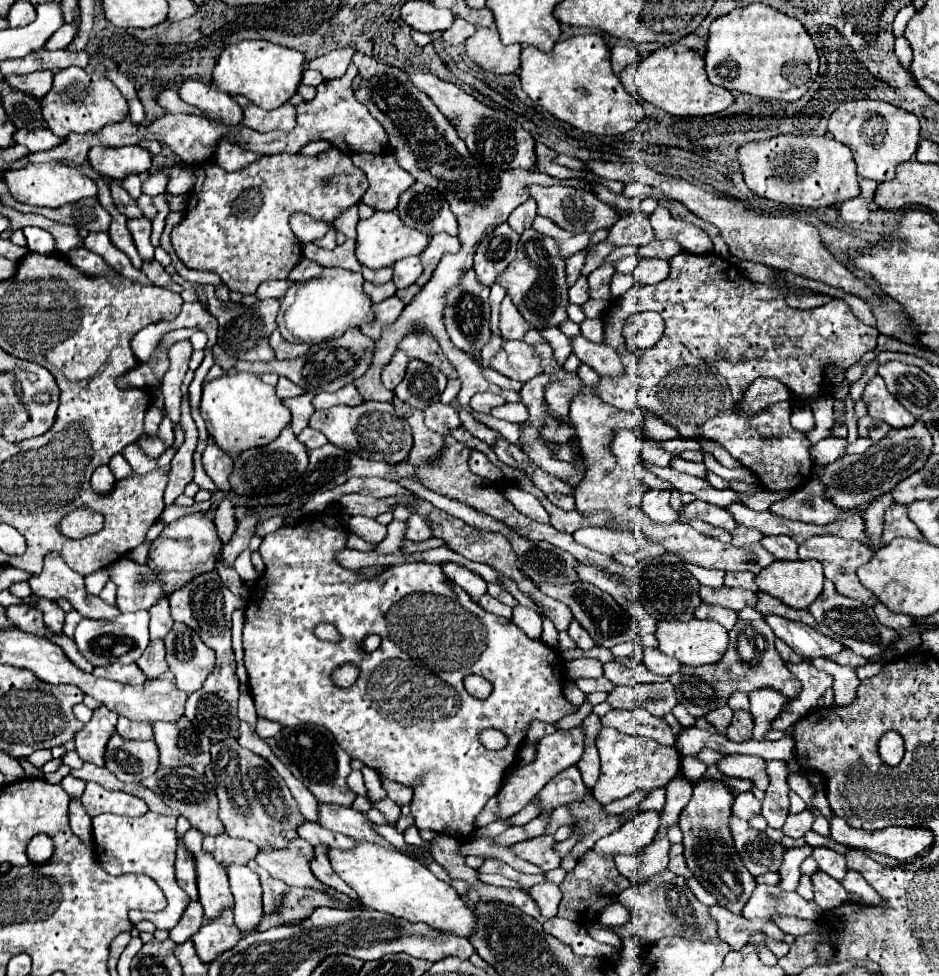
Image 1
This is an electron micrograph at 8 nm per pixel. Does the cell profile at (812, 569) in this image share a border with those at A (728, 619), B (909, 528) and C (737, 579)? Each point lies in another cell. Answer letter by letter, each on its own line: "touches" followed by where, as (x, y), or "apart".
A: apart
B: apart
C: touches (755, 584)

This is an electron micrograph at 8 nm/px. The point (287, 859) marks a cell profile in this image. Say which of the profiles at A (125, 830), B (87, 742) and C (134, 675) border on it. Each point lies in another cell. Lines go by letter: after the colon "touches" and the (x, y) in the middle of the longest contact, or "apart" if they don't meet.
A: apart
B: apart
C: apart

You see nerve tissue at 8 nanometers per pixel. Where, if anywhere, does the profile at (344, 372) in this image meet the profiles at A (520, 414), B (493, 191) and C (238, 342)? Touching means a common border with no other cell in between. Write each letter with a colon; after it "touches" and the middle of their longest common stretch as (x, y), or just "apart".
A: apart
B: touches (368, 366)
C: touches (255, 361)

